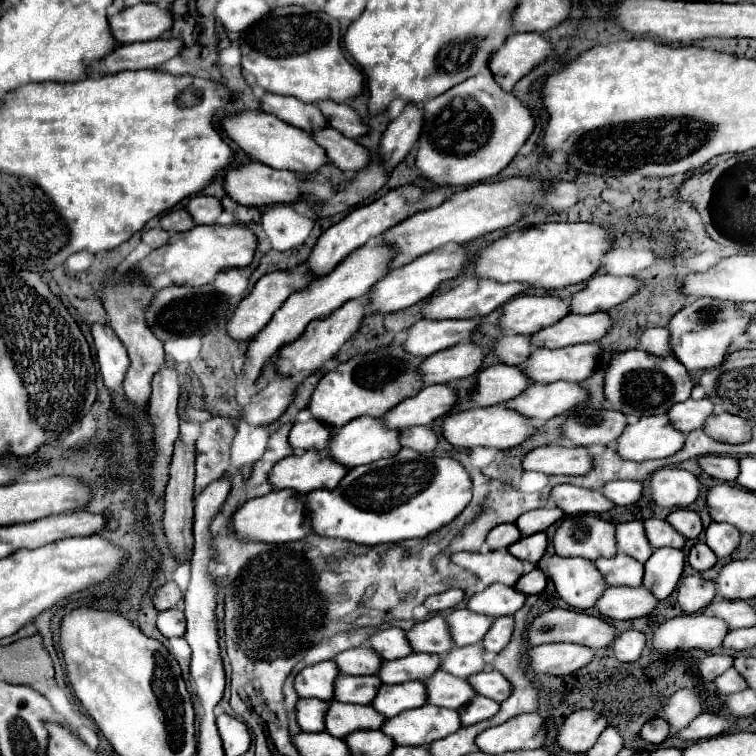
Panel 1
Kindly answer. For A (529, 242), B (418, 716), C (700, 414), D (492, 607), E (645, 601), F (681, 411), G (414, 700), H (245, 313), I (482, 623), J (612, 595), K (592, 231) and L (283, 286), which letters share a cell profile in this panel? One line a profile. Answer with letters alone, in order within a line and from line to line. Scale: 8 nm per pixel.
A K
B
C F
D
E J
G
H L
I

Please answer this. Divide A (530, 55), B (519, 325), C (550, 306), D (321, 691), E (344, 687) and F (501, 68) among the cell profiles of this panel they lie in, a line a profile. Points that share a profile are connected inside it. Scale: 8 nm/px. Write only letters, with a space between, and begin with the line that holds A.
A F
B C
D
E

